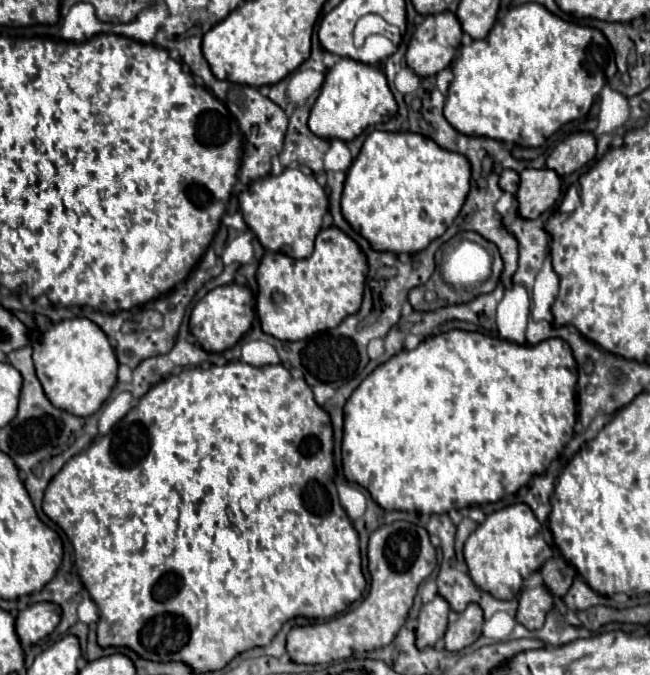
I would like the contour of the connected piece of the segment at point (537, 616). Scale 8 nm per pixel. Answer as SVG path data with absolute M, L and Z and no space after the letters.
M545 586L525 588L519 598L517 622L523 624L527 630L539 630L551 608L553 608L553 596Z

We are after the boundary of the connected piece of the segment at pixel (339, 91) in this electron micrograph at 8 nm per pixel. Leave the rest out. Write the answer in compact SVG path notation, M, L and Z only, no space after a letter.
M339 58L333 68L327 70L319 98L315 100L309 116L309 128L313 134L333 140L353 140L367 126L387 122L397 112L397 102L387 86L387 78L381 68L371 68L351 58Z

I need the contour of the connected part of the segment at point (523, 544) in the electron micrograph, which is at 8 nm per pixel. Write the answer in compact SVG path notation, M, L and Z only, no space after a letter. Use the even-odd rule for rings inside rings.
M515 504L491 512L483 524L465 542L465 562L473 582L499 600L513 600L523 580L539 570L551 556L553 546L545 538L543 524L535 518L527 504Z

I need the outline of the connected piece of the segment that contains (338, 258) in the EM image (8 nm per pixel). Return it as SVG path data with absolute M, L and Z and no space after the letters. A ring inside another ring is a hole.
M335 226L317 234L315 252L309 258L295 260L281 252L267 252L257 270L257 312L263 332L279 340L303 340L315 332L335 328L345 316L359 310L367 270L365 254L361 254L357 242ZM271 292L281 292L283 300L273 302Z

